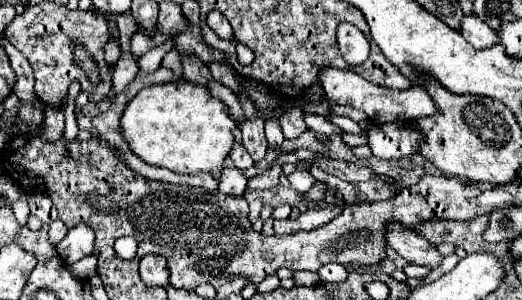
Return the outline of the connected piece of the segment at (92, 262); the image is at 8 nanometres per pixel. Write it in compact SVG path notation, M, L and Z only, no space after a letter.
M92 254L92 256L88 256L88 258L84 258L84 260L76 262L76 264L72 264L72 266L68 268L68 272L70 272L74 278L80 278L80 280L94 276L94 274L96 274L96 256Z

